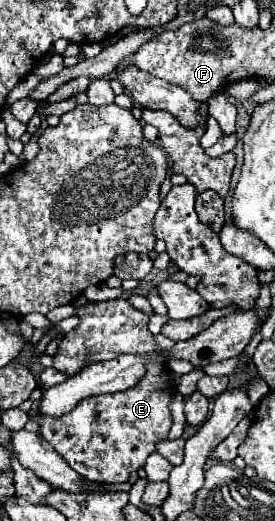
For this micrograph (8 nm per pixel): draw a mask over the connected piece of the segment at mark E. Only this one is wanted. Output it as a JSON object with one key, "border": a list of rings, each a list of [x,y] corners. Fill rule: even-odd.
{"border":[[[148,366],[146,376],[130,390],[92,396],[82,400],[76,410],[58,420],[40,418],[40,436],[64,458],[82,478],[92,482],[126,482],[130,472],[144,466],[146,458],[154,452],[154,442],[168,436],[172,416],[168,402],[172,398],[170,370],[162,366]]]}

